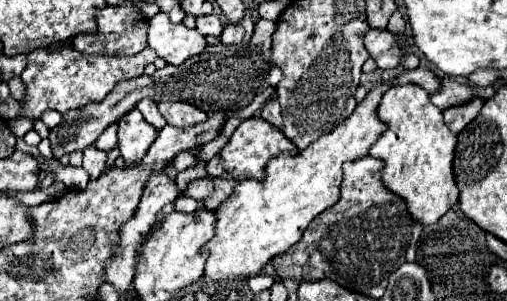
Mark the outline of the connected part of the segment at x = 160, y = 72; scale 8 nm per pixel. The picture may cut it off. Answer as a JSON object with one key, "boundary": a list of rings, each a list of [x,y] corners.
{"boundary":[[[259,19],[255,23],[255,33],[247,45],[227,47],[223,43],[209,45],[201,55],[187,59],[183,65],[165,65],[157,69],[153,75],[141,75],[129,81],[121,81],[105,101],[93,101],[93,105],[85,105],[85,109],[71,109],[63,115],[61,123],[51,129],[49,141],[55,159],[61,159],[67,153],[77,149],[85,149],[93,145],[95,139],[111,125],[117,123],[125,113],[137,107],[137,101],[149,97],[155,103],[161,101],[187,101],[197,105],[205,113],[217,111],[239,111],[243,109],[261,87],[267,87],[267,75],[271,69],[271,35],[275,31],[275,23],[267,19]]]}

